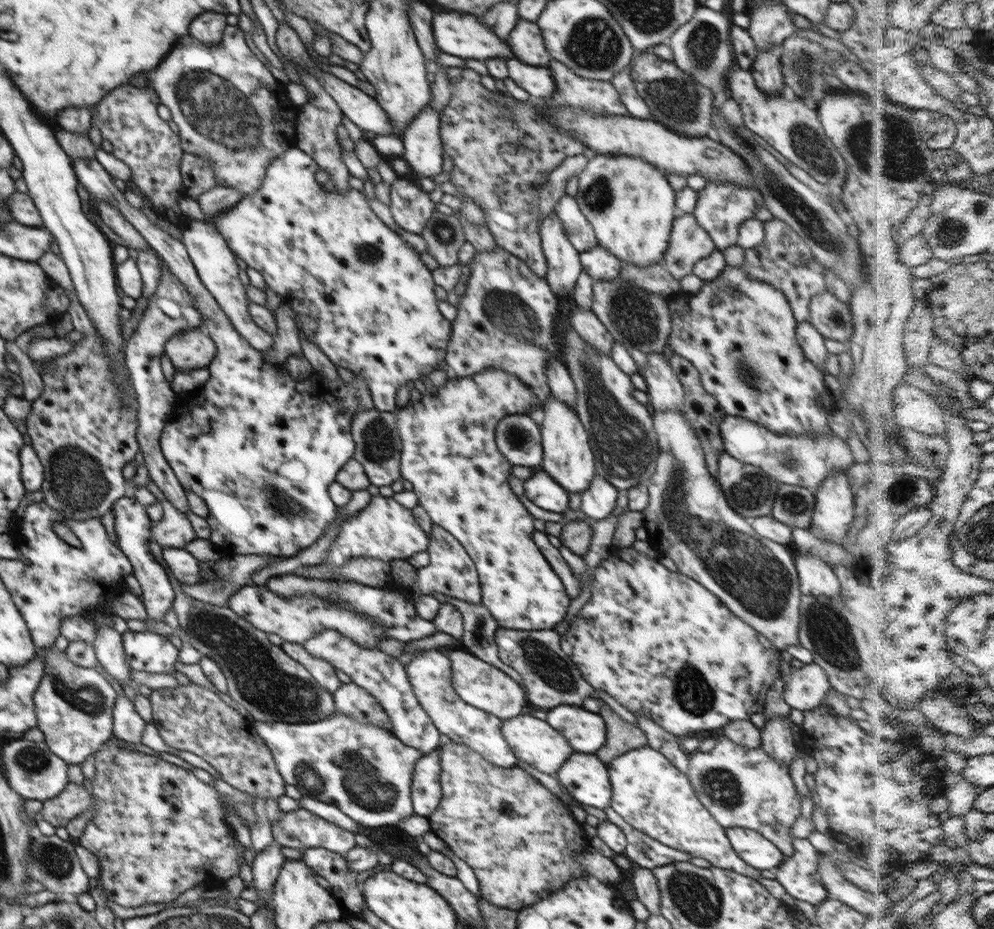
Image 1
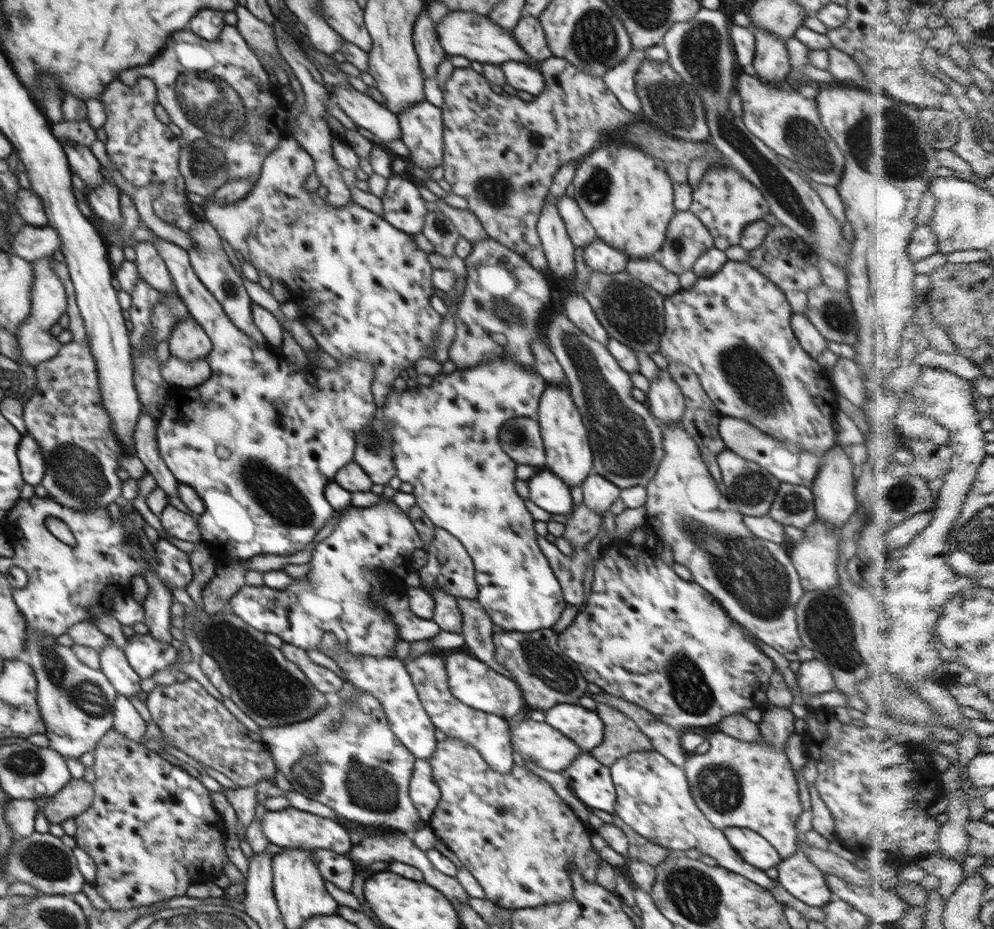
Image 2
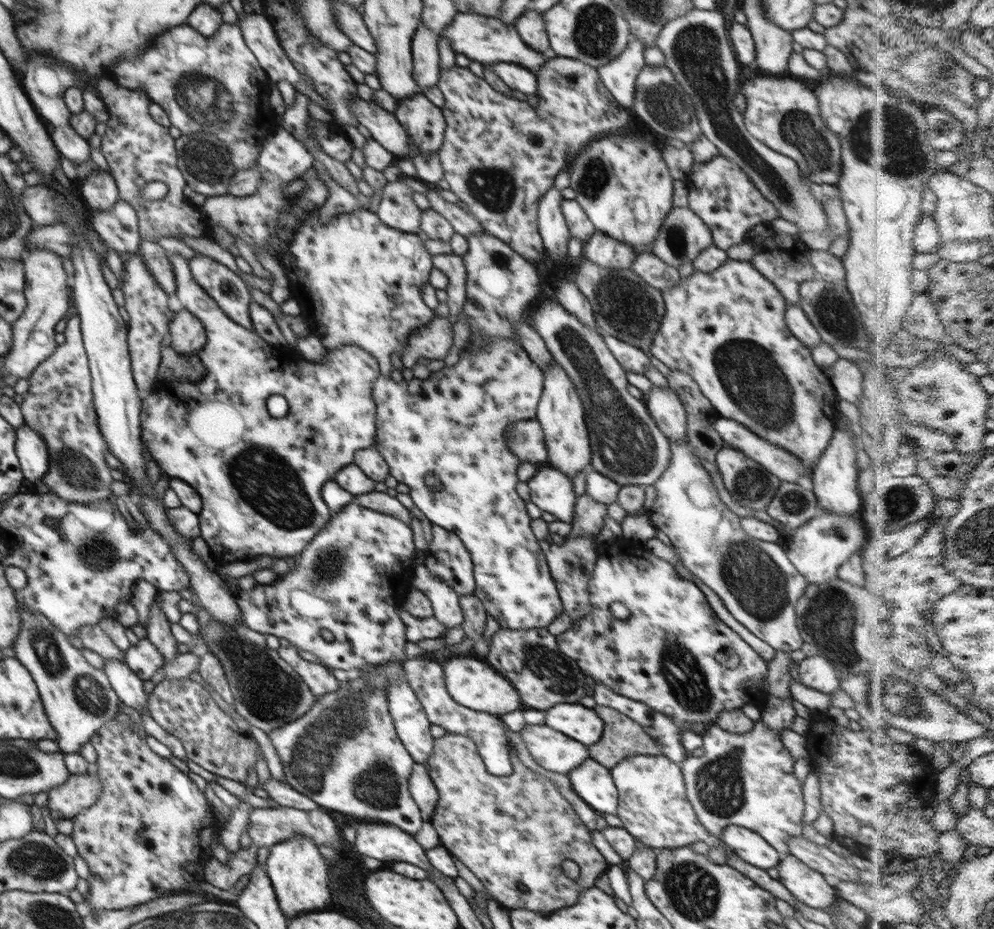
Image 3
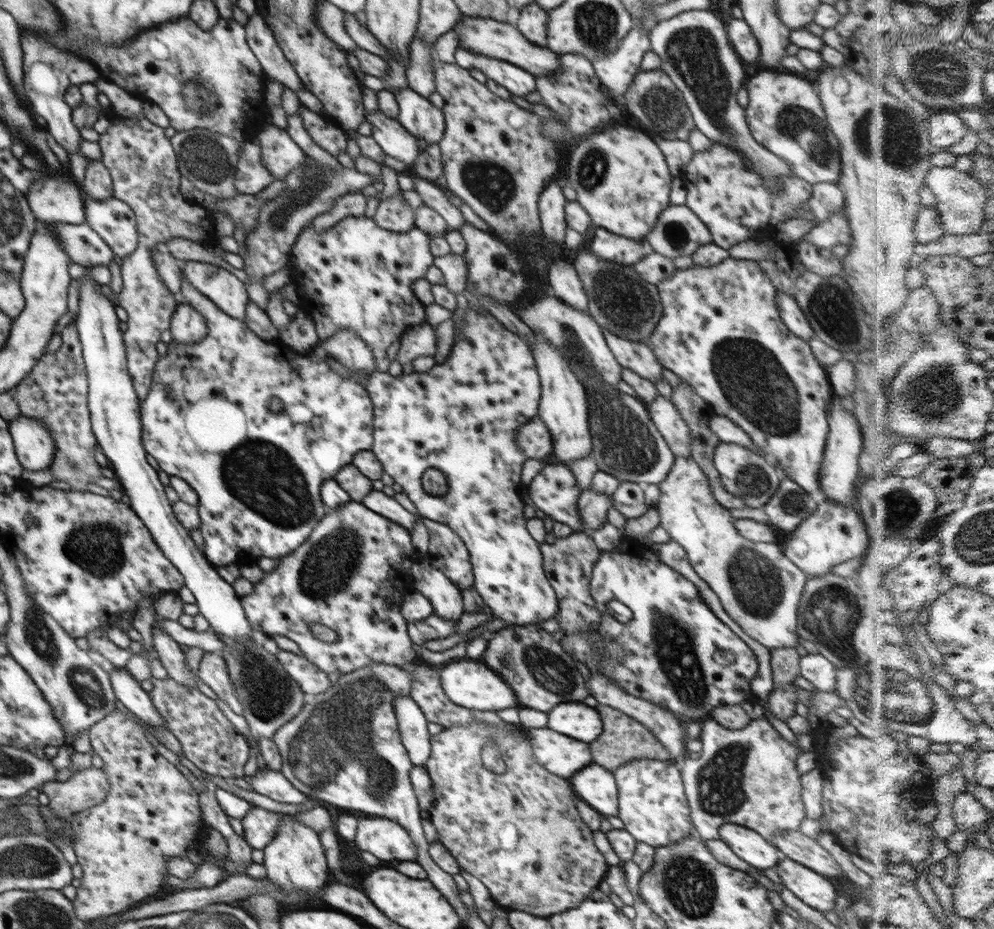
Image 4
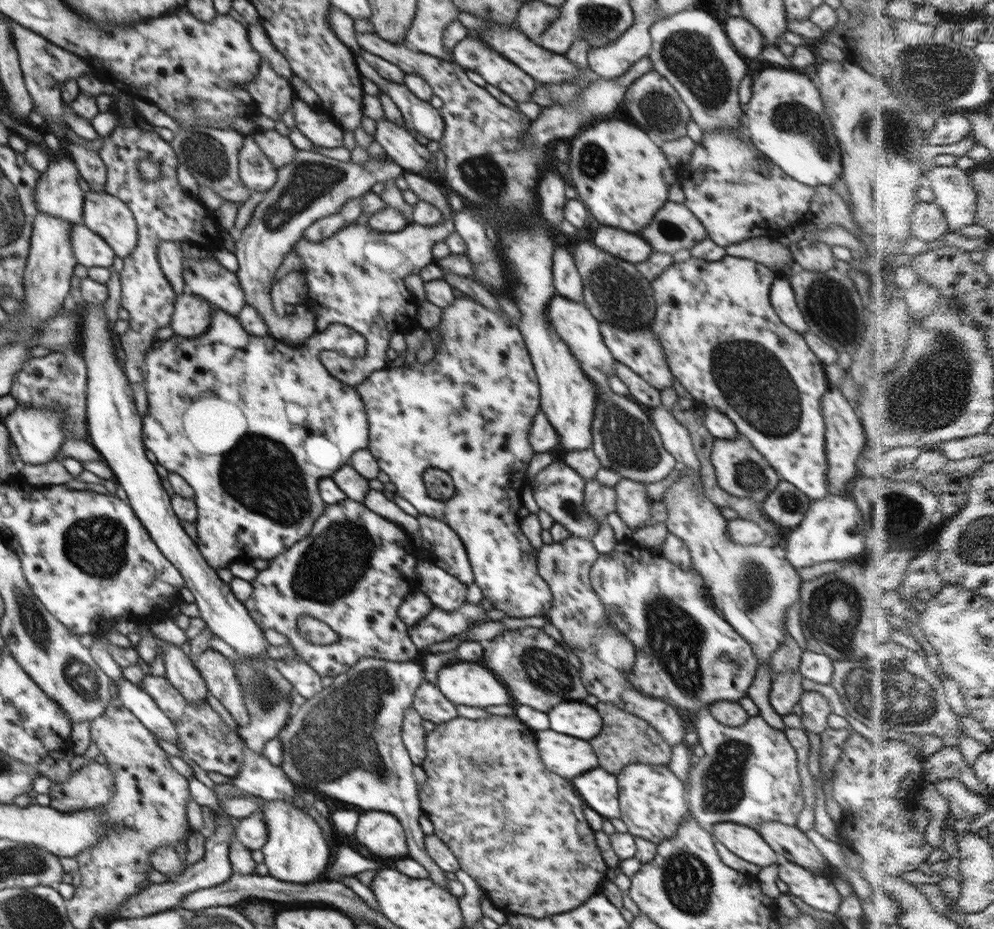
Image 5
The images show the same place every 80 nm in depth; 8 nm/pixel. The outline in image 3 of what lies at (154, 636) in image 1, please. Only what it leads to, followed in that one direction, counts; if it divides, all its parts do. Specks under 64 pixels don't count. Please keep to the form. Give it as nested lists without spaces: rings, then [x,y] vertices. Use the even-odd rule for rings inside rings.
[[[147,637],[131,644],[124,652],[126,654],[126,666],[143,681],[150,680],[160,667],[165,667],[164,656],[160,654],[160,650]]]

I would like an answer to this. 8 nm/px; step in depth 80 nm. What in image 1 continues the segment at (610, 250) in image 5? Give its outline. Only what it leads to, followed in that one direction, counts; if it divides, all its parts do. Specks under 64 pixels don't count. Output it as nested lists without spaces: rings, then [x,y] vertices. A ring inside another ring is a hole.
[[[598,244],[586,252],[579,253],[579,257],[583,271],[594,281],[618,277],[624,265],[624,262]]]

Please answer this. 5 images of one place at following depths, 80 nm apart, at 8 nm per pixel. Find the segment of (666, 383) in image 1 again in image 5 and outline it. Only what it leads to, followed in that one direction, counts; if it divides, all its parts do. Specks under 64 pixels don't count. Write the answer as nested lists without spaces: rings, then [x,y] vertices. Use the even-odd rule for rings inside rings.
[[[660,405],[653,407],[650,412],[653,425],[660,433],[664,448],[678,462],[685,464],[685,467],[698,471],[701,469],[700,461],[696,456],[690,433],[680,421],[676,420],[672,411]]]

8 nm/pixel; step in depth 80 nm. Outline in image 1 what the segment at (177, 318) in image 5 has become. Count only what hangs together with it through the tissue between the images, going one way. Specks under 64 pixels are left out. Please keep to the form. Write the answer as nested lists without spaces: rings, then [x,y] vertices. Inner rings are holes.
[[[202,329],[179,332],[166,341],[164,353],[175,370],[187,372],[209,366],[218,352],[216,343]]]

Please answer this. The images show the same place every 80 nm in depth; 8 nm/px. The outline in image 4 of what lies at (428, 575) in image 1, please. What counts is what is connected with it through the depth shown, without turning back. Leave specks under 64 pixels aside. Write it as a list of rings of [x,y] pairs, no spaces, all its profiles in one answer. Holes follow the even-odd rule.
[[[422,517],[422,522],[430,534],[428,553],[431,563],[455,583],[461,590],[474,585],[475,576],[469,553],[464,542],[448,526]]]

